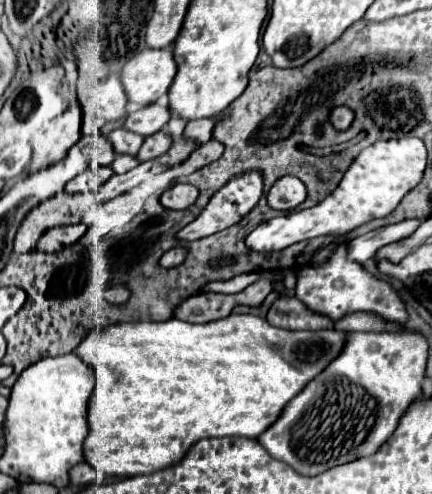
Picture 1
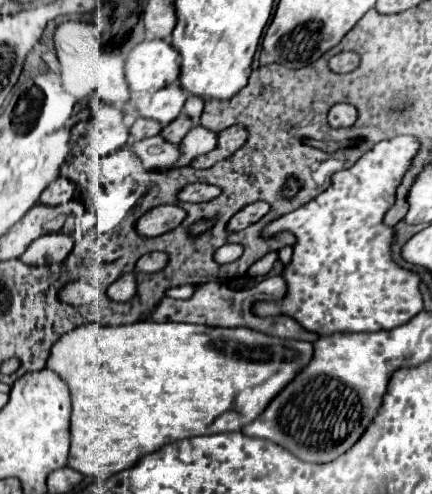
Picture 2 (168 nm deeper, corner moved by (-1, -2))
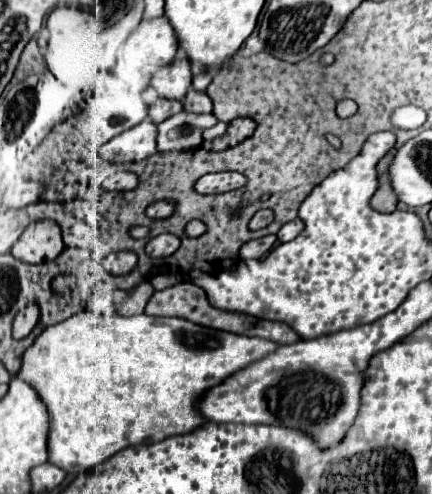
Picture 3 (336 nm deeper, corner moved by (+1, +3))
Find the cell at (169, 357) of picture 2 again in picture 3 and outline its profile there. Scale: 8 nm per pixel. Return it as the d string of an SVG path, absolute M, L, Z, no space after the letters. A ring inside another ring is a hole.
M84 310L84 312L78 312L74 314L74 318L66 320L66 322L60 322L60 324L54 324L54 326L48 326L36 340L34 340L34 346L24 354L24 362L22 362L22 368L18 372L18 378L30 382L38 394L42 394L42 400L46 402L46 406L50 406L50 414L54 416L54 422L52 422L52 432L50 432L50 462L56 464L58 468L66 470L66 472L72 472L72 474L80 474L80 472L86 472L86 470L92 470L94 466L100 466L102 462L106 462L108 458L112 458L116 452L134 446L134 444L152 444L152 442L160 442L168 436L174 436L174 434L188 434L192 432L194 428L200 428L204 426L208 420L202 416L202 412L198 410L198 402L202 400L202 396L222 384L226 378L230 378L232 374L244 370L246 366L262 360L264 356L272 354L274 350L278 350L278 346L282 344L276 344L276 342L270 342L270 340L264 340L264 338L258 338L258 336L244 336L244 334L234 334L234 332L224 332L224 330L214 330L214 328L206 328L206 326L200 326L200 324L194 324L190 320L184 320L184 318L158 318L158 316L148 316L148 314L140 314L140 316L96 316L94 312L90 310Z

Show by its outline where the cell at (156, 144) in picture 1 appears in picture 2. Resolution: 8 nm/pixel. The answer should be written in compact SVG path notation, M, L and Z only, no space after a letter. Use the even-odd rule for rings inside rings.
M182 113L178 119L174 119L174 121L162 131L162 135L166 135L168 141L178 143L178 141L184 139L184 135L186 135L192 127L196 127L196 123L194 123L190 117L186 117L186 115Z

